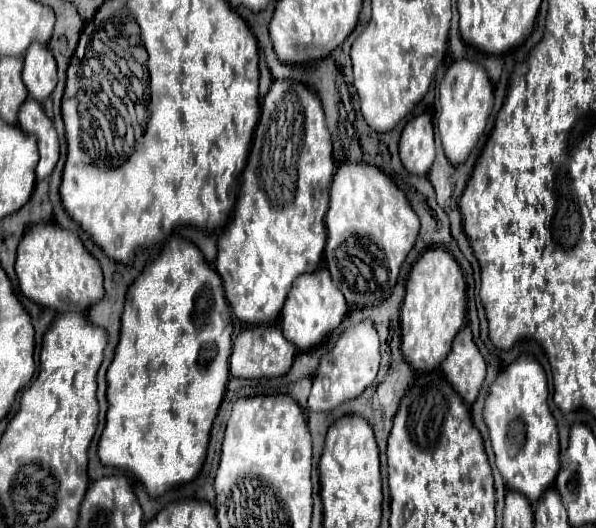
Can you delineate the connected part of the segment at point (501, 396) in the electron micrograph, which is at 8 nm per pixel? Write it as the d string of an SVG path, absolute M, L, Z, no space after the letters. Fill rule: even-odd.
M521 355L497 375L497 379L489 387L489 395L483 405L483 419L489 429L491 445L495 451L495 463L507 487L521 491L529 501L537 501L541 497L541 491L553 485L559 467L559 435L557 423L547 407L547 395L549 391L543 367L535 361L533 355ZM517 417L521 417L527 423L527 443L515 457L509 457L505 433L507 423Z

